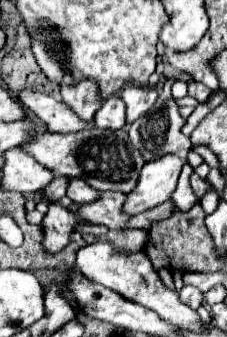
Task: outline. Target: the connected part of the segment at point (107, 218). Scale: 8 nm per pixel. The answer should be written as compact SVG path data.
M106 191L106 193L102 193L102 197L98 201L80 205L78 215L88 223L106 225L112 231L126 231L130 215L124 215L124 211L122 211L124 199L126 199L124 193Z

